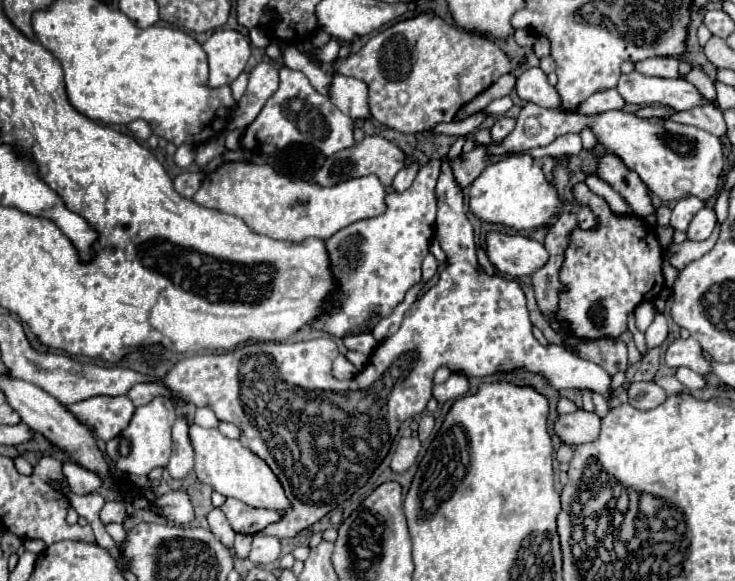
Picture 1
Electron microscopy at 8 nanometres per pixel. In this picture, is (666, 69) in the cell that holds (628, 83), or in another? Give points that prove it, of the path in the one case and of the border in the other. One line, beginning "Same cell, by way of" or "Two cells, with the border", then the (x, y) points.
Two cells, with the border (634, 69), (637, 72), (640, 72), (641, 74), (650, 77), (661, 77), (670, 79), (675, 79), (679, 77)

